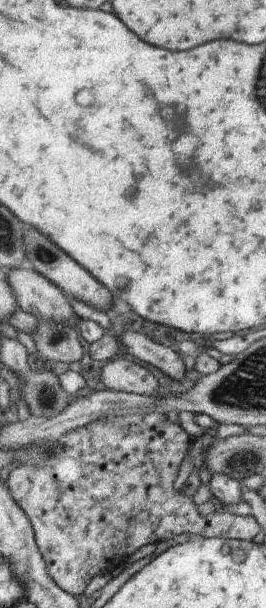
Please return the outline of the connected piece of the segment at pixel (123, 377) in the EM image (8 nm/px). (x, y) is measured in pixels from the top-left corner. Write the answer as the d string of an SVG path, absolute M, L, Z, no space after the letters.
M112 360L102 369L102 379L112 390L154 395L160 389L158 377L140 361Z

